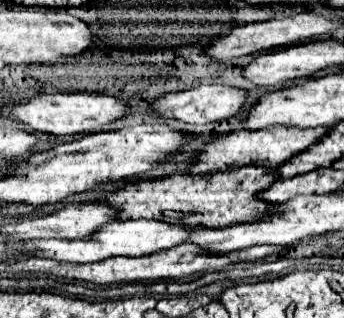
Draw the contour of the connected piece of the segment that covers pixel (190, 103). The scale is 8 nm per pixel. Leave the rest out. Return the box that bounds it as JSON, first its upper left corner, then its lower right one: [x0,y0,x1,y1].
[154,85,248,123]

